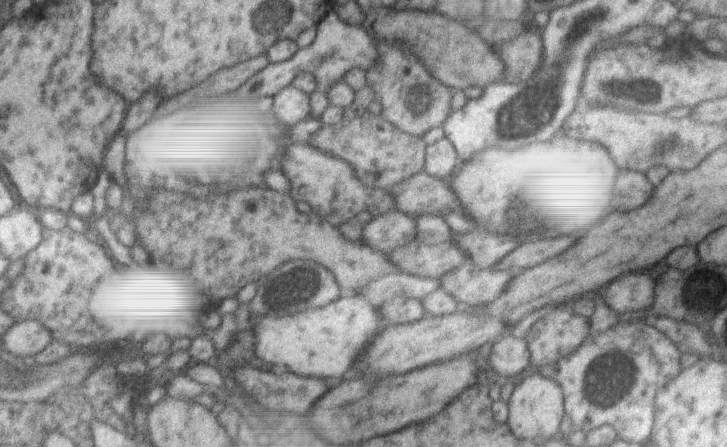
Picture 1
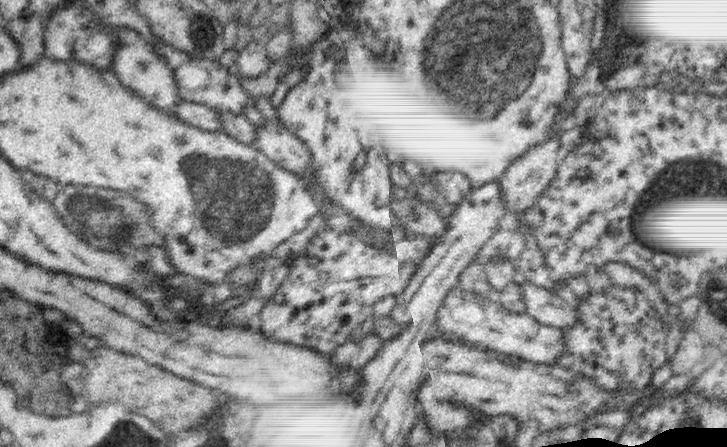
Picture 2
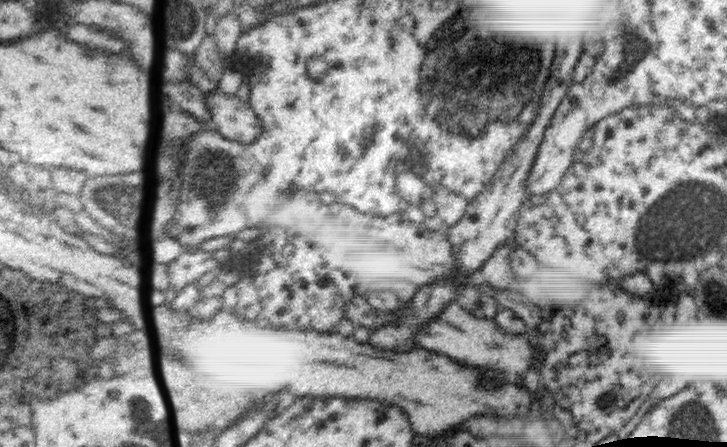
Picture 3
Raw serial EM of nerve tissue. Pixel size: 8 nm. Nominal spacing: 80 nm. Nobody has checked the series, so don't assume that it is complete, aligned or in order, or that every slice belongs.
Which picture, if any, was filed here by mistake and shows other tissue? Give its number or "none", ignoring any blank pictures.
1

